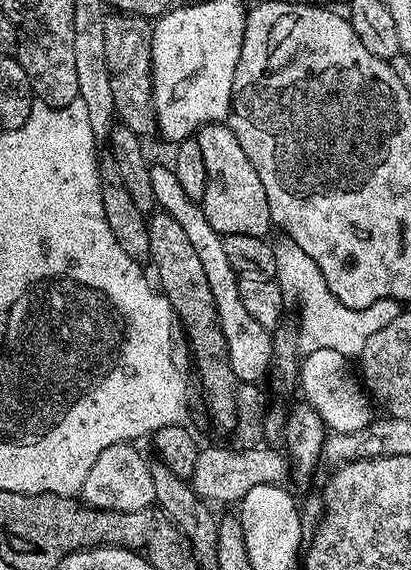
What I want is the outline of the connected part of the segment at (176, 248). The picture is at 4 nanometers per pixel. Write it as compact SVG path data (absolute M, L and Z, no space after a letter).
M155 211L147 217L150 234L150 264L156 267L155 279L162 295L172 307L173 317L184 327L188 335L188 348L192 351L192 364L196 367L196 380L208 407L208 416L220 432L235 433L236 430L236 386L234 370L230 370L230 350L226 350L226 334L222 334L222 322L214 306L214 294L210 294L210 282L202 271L202 262L182 230L170 214Z

